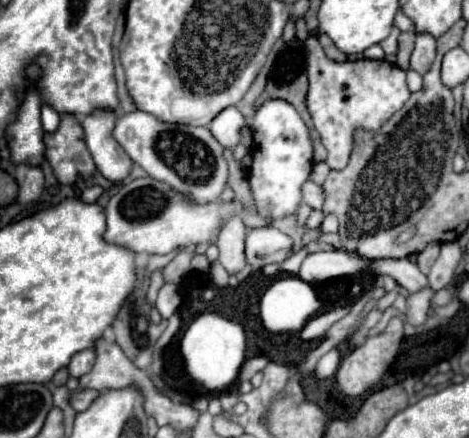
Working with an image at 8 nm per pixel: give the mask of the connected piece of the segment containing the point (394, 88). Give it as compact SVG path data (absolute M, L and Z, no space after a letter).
M317 38L305 40L307 64L309 64L309 92L307 108L313 124L327 148L327 166L331 170L343 170L353 152L353 138L357 130L377 130L385 124L411 96L405 70L385 60L355 60L355 62L333 62L325 56Z

